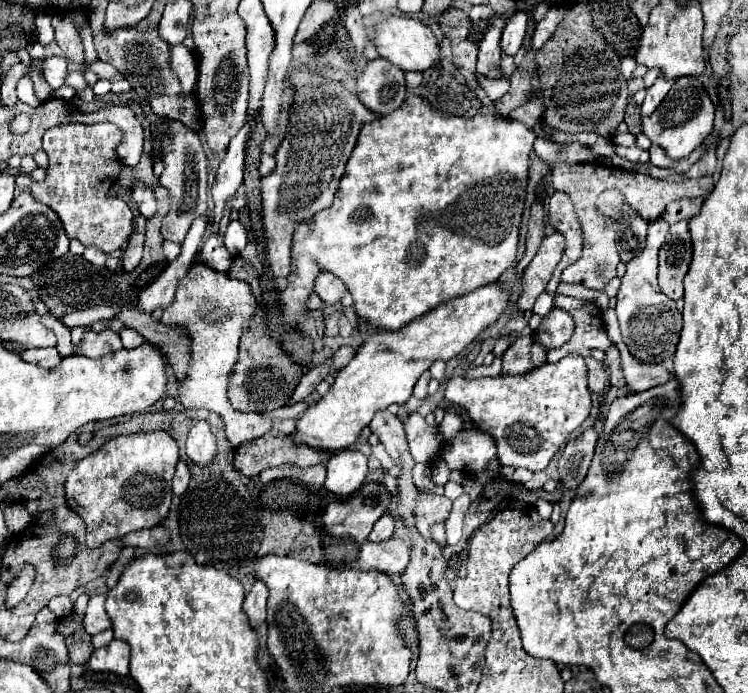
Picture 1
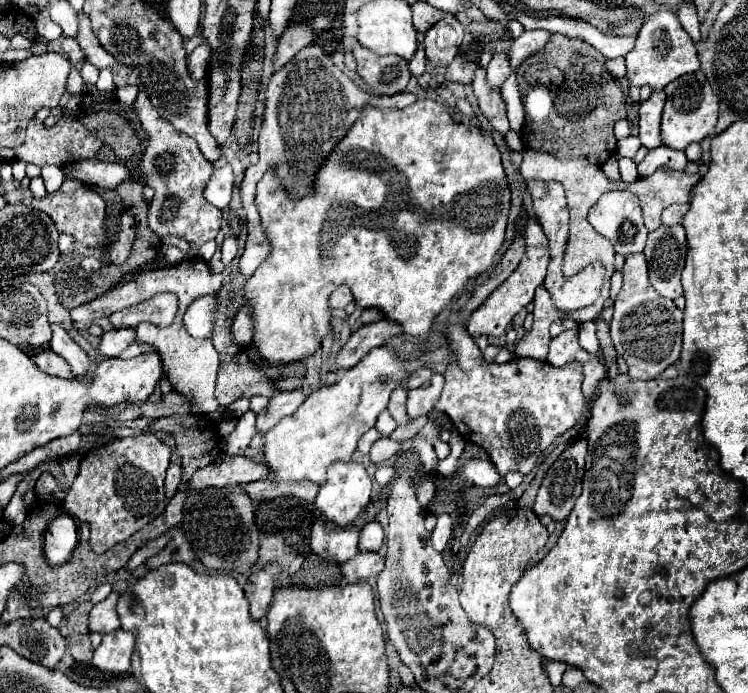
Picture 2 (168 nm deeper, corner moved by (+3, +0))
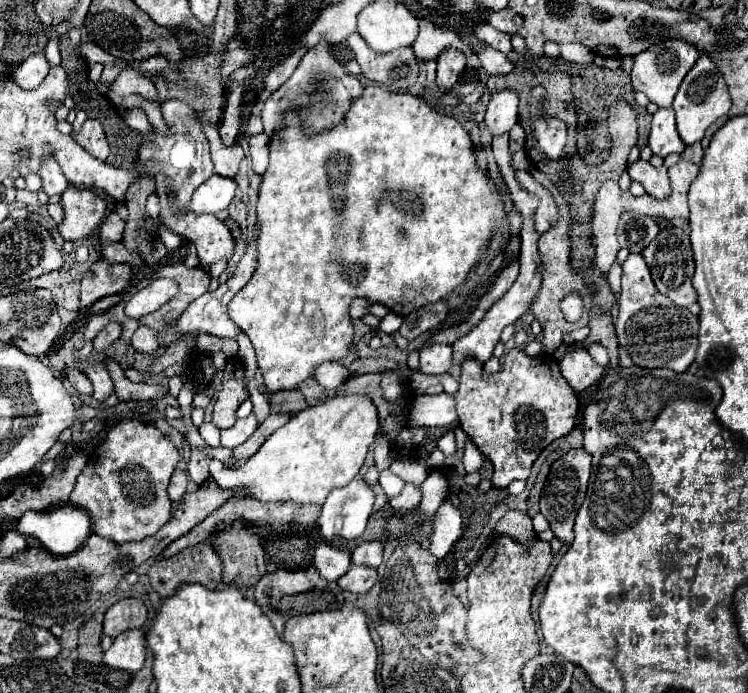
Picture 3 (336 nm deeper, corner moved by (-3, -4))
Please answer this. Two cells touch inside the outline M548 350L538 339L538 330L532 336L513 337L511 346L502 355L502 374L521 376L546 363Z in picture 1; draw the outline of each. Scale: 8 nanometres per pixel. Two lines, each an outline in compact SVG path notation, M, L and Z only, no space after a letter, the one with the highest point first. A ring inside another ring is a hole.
M538 330L533 332L531 336L531 341L530 359L532 361L533 368L536 368L546 363L548 350L544 350L543 345L541 345L538 339Z
M531 336L513 337L511 346L502 355L502 374L521 376L533 369L530 359L531 342Z

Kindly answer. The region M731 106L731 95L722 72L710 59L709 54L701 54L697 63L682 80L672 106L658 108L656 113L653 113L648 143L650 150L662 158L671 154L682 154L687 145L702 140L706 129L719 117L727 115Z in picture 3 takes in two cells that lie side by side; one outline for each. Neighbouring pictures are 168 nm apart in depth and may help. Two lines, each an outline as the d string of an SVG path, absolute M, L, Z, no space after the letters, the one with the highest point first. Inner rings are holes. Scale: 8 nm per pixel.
M701 54L697 63L691 67L682 80L672 104L677 130L682 141L687 145L692 145L702 140L706 129L710 128L710 125L719 117L727 115L731 106L731 95L722 72L716 67L716 63L710 59L709 54Z
M658 108L653 113L651 123L648 146L653 154L662 158L671 154L682 154L687 144L678 133L674 108Z

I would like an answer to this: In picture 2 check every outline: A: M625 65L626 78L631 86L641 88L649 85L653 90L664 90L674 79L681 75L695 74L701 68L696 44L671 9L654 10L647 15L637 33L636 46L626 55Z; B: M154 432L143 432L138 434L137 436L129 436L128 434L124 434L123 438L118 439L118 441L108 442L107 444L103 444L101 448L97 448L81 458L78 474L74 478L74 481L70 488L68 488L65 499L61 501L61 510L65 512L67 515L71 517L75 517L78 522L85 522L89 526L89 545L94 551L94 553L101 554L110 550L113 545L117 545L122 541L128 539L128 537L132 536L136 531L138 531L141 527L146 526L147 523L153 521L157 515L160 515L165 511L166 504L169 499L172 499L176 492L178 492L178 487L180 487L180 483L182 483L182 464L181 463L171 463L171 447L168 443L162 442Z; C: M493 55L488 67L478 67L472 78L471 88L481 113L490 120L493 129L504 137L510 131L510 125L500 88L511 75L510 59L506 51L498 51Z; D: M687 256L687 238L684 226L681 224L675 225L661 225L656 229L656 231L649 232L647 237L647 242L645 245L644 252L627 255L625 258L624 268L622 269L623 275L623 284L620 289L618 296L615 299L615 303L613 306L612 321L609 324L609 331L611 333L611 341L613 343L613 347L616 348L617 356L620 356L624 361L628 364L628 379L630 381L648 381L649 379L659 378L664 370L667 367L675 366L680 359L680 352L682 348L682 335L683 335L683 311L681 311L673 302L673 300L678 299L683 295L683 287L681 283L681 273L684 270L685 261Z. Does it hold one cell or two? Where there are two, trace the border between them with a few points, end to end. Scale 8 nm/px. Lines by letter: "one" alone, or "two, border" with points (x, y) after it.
A: one
B: two, border (171, 463), (167, 467), (164, 476), (164, 496), (167, 501)
C: two, border (485, 68), (487, 83), (499, 89)
D: two, border (644, 252), (651, 286), (660, 295), (672, 300)

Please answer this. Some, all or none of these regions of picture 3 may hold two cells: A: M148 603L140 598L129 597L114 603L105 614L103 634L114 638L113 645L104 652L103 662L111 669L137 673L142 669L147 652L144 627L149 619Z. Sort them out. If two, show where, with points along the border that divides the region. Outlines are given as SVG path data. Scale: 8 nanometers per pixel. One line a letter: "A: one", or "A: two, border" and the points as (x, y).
A: two, border (143, 627), (128, 628), (114, 638)

